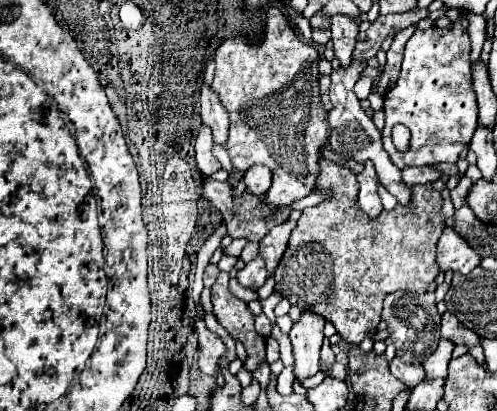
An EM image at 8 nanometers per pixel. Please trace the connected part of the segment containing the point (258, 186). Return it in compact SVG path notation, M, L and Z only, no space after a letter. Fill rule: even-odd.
M255 165L255 167L245 171L243 181L245 181L245 187L247 187L249 193L263 195L271 187L271 171L267 167Z

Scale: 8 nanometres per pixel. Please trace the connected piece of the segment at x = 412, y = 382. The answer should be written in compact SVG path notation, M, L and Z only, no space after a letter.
M395 357L389 363L389 369L401 383L405 383L411 389L425 379L425 371L423 371L421 363L403 363L399 357Z

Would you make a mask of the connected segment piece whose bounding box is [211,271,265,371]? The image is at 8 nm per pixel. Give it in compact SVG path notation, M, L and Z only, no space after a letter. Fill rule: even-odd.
M219 273L215 285L211 287L211 301L217 321L231 333L233 339L239 339L247 349L245 367L249 371L257 369L257 365L265 359L265 339L257 335L253 329L253 313L249 311L247 303L233 297L227 289L229 275Z

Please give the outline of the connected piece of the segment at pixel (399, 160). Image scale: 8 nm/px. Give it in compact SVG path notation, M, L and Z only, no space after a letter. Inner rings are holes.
M457 21L451 29L431 27L427 31L415 31L413 37L405 45L405 57L401 65L399 79L395 87L385 93L385 129L383 129L383 147L393 159L393 163L403 169L407 165L433 165L433 163L457 163L457 157L463 149L467 149L473 131L477 129L477 101L471 87L471 63L469 63L469 33L467 23ZM393 125L405 125L411 131L409 151L401 153L395 149L391 141Z

